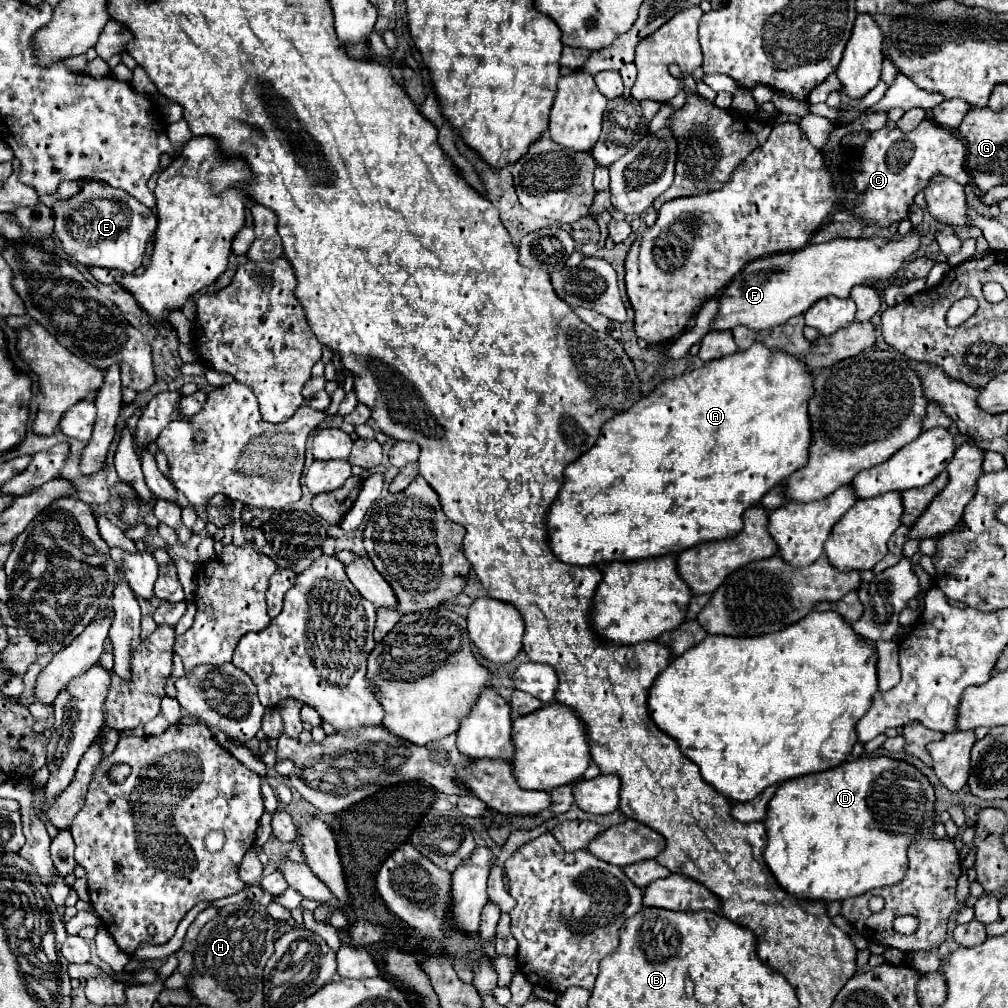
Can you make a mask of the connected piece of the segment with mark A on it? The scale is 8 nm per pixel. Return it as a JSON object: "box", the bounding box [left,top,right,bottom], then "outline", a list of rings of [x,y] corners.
{"box":[546,343,814,565],"outline":[[[754,343],[746,351],[736,351],[734,355],[714,359],[690,373],[678,375],[674,379],[666,379],[660,387],[648,393],[648,397],[642,397],[630,409],[612,417],[612,421],[606,421],[602,425],[596,445],[588,449],[584,457],[578,457],[572,465],[568,465],[568,469],[564,469],[564,485],[560,489],[560,495],[556,495],[556,501],[550,505],[548,509],[550,513],[546,517],[548,543],[552,553],[556,553],[556,559],[568,565],[598,565],[598,563],[612,563],[612,561],[638,561],[638,559],[662,557],[668,553],[680,553],[704,541],[722,541],[722,539],[736,537],[736,533],[740,533],[742,529],[742,513],[748,507],[758,505],[760,499],[770,489],[780,485],[784,479],[788,479],[796,469],[800,469],[808,461],[812,433],[810,433],[810,419],[808,419],[806,407],[812,393],[814,393],[812,375],[808,373],[806,365],[788,353],[770,351],[762,343]]]}

